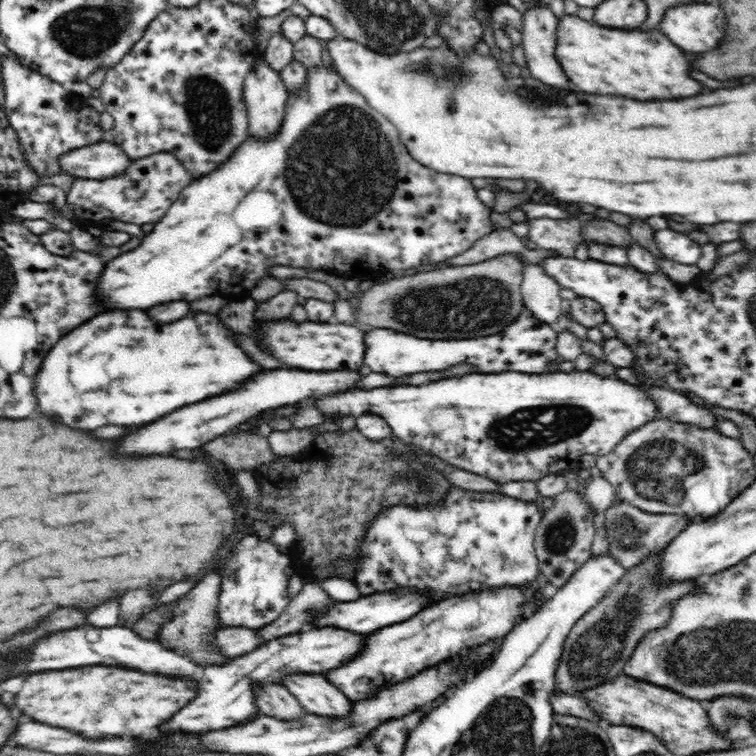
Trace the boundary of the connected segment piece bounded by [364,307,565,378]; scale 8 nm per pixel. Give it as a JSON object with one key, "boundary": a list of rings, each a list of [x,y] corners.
{"boundary":[[[523,307],[520,314],[505,326],[500,333],[462,340],[422,340],[406,336],[388,328],[376,328],[366,332],[366,364],[372,372],[380,372],[392,378],[410,376],[418,372],[432,372],[452,368],[456,364],[470,364],[476,374],[498,374],[500,372],[521,372],[540,374],[558,372],[558,366],[565,360],[557,354],[558,329],[536,319]]]}

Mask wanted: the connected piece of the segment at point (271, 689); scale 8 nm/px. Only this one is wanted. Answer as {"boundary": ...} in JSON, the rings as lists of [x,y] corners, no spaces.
{"boundary":[[[262,683],[255,688],[255,709],[278,720],[296,720],[306,712],[300,701],[280,683]]]}

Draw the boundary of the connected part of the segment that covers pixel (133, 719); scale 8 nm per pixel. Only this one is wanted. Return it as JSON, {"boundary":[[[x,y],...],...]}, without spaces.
{"boundary":[[[86,666],[28,676],[14,704],[32,720],[96,740],[102,736],[144,736],[146,730],[172,718],[194,696],[196,684],[188,680],[170,680],[118,666]]]}

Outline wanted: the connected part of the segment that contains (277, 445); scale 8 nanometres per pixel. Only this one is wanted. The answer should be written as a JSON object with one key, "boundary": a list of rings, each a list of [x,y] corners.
{"boundary":[[[292,428],[287,431],[270,431],[266,433],[266,437],[275,455],[292,456],[315,444],[311,430],[312,428]]]}

